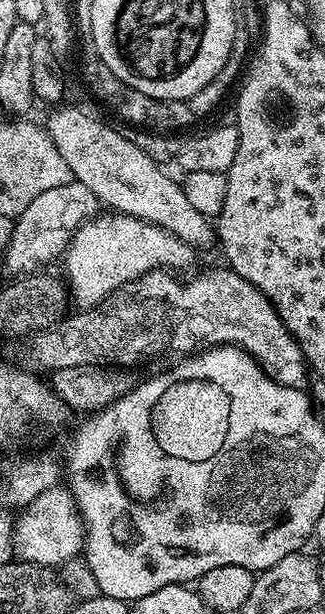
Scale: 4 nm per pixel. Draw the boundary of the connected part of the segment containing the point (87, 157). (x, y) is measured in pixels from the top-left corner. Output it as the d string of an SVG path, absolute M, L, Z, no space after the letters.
M63 106L52 110L54 112L45 122L45 130L51 135L59 155L66 160L74 180L83 183L106 208L151 222L194 249L214 242L215 231L210 220L200 215L188 202L187 195L175 177L169 177L162 170L164 168L139 147L135 147L135 143L131 143L124 132L113 129L75 107Z

